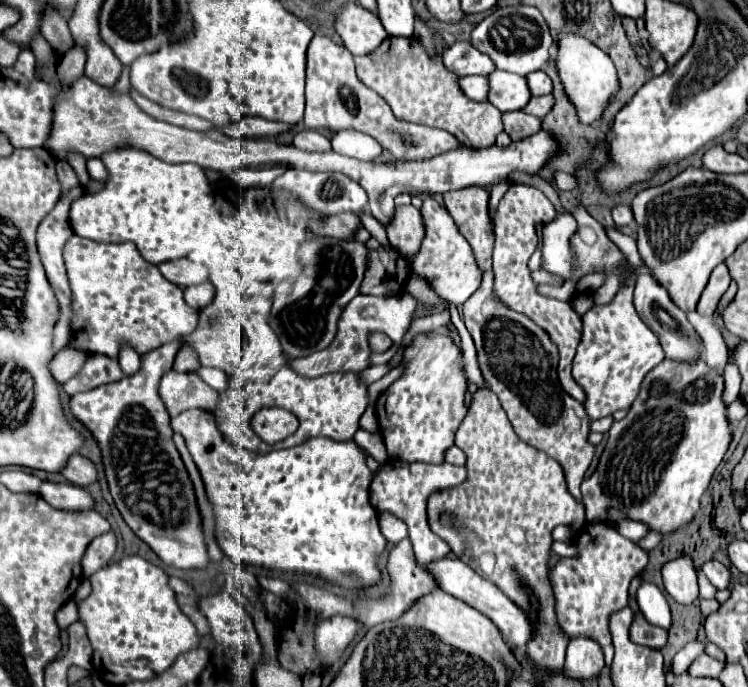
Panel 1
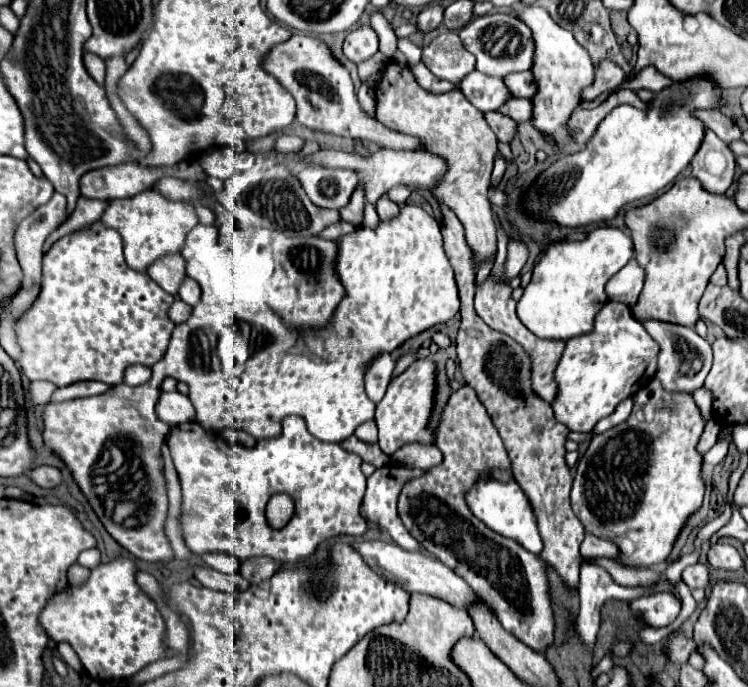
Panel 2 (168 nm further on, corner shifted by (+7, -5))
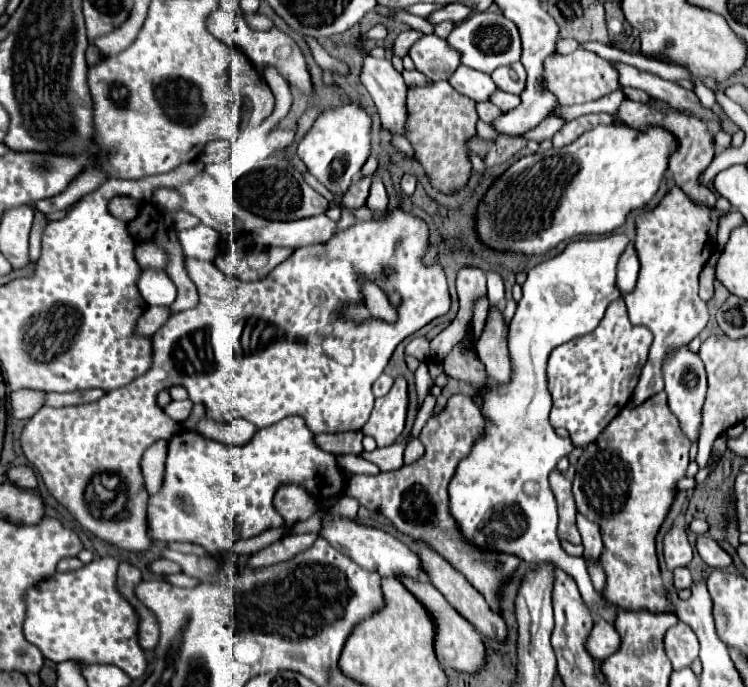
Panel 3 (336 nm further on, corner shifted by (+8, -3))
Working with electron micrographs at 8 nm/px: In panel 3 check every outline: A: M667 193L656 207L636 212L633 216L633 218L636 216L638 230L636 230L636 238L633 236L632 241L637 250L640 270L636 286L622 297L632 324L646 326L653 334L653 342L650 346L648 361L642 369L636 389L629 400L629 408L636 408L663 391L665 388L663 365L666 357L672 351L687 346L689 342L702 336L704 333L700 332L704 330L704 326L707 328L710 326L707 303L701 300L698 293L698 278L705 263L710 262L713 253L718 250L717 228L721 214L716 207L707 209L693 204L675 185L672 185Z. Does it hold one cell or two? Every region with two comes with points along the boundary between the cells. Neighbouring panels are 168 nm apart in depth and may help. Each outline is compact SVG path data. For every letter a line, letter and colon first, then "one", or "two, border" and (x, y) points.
A: one

